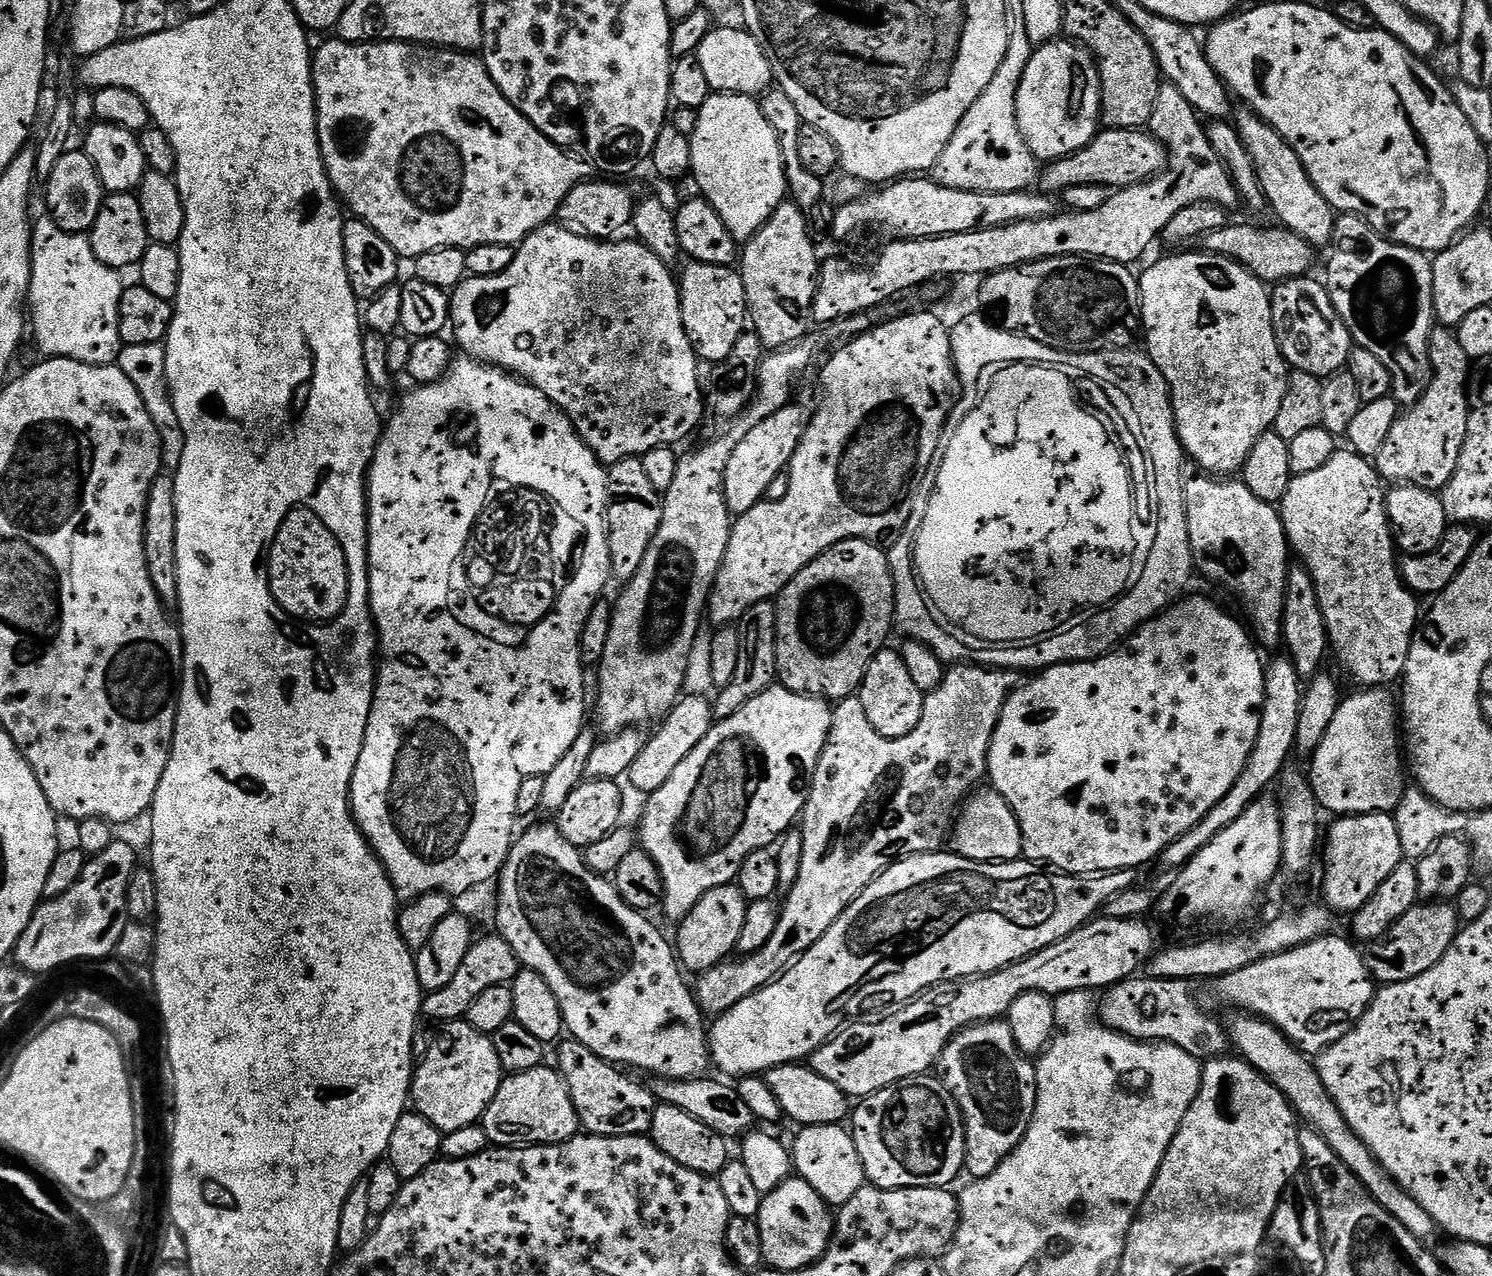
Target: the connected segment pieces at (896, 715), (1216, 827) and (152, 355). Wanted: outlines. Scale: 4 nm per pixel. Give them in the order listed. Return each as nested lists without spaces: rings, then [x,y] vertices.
[[[885,646],[878,654],[874,654],[858,689],[858,698],[870,726],[874,726],[874,730],[887,740],[897,740],[916,729],[922,718],[925,695],[911,680],[910,673],[906,671],[906,662],[892,646]]]
[[[1280,654],[1277,660],[1269,659],[1264,670],[1264,705],[1260,708],[1260,725],[1258,726],[1258,738],[1254,742],[1254,750],[1250,754],[1242,774],[1238,774],[1238,782],[1234,782],[1234,786],[1230,786],[1226,798],[1222,798],[1222,802],[1218,802],[1218,806],[1214,806],[1214,810],[1210,810],[1210,814],[1206,814],[1206,818],[1202,818],[1202,822],[1198,822],[1198,826],[1186,830],[1186,834],[1182,834],[1177,840],[1170,842],[1170,846],[1166,846],[1166,850],[1159,856],[1158,864],[1161,864],[1169,874],[1175,873],[1188,864],[1190,858],[1194,858],[1194,854],[1198,854],[1198,850],[1202,850],[1202,846],[1206,846],[1214,838],[1218,838],[1218,834],[1222,834],[1222,830],[1226,830],[1226,826],[1230,826],[1230,822],[1242,818],[1244,811],[1255,800],[1261,799],[1267,793],[1264,791],[1271,784],[1273,787],[1279,781],[1281,772],[1289,763],[1288,755],[1293,755],[1296,747],[1301,699],[1302,677],[1298,674],[1298,670],[1294,670],[1294,662],[1284,654]]]
[[[163,343],[127,344],[121,349],[116,365],[126,374],[130,382],[133,382],[146,406],[147,413],[150,414],[151,421],[154,422],[160,440],[161,467],[167,473],[176,473],[182,462],[185,435],[182,434],[182,426],[178,421],[178,414],[174,411],[171,392],[168,388]]]

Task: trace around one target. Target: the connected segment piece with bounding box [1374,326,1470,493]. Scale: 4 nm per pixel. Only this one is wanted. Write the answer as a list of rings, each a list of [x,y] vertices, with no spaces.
[[[1448,326],[1433,327],[1428,339],[1428,353],[1432,363],[1430,386],[1424,397],[1394,422],[1389,437],[1374,457],[1374,463],[1381,481],[1389,485],[1425,488],[1428,492],[1439,493],[1450,482],[1466,442],[1470,361],[1455,331]]]

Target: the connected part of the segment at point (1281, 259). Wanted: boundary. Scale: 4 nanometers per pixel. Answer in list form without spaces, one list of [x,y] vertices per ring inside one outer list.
[[[1230,222],[1224,228],[1210,230],[1210,234],[1202,234],[1194,244],[1199,251],[1214,256],[1225,256],[1238,262],[1246,270],[1250,270],[1250,274],[1254,274],[1269,286],[1281,284],[1284,280],[1307,277],[1309,244],[1298,234],[1289,232],[1287,228],[1275,227],[1256,229],[1252,224]]]

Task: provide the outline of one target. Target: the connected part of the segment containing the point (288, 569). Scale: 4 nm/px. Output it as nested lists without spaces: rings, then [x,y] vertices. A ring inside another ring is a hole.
[[[296,508],[283,520],[266,554],[271,596],[288,616],[303,623],[331,623],[345,608],[349,590],[348,560],[338,542],[316,512]]]

